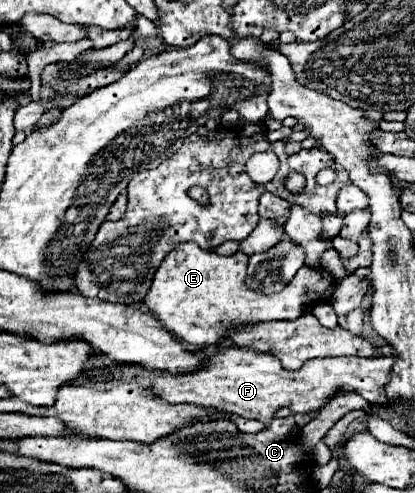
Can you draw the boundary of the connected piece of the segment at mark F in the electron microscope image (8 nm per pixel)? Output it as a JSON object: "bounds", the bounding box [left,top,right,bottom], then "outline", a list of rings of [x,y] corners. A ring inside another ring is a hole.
{"bounds":[152,347,394,425],"outline":[[[220,347],[210,359],[202,363],[202,367],[194,373],[184,375],[160,375],[154,379],[152,389],[154,395],[160,395],[160,399],[168,403],[194,403],[200,407],[216,407],[220,411],[236,413],[246,419],[258,419],[264,425],[272,421],[272,413],[278,407],[288,407],[292,413],[310,413],[318,411],[336,391],[356,391],[360,393],[368,403],[380,405],[386,401],[384,385],[388,383],[388,373],[392,369],[394,357],[328,357],[328,359],[310,359],[304,363],[304,367],[296,371],[288,371],[280,365],[278,359],[274,359],[268,353],[260,353],[252,347]]]}

